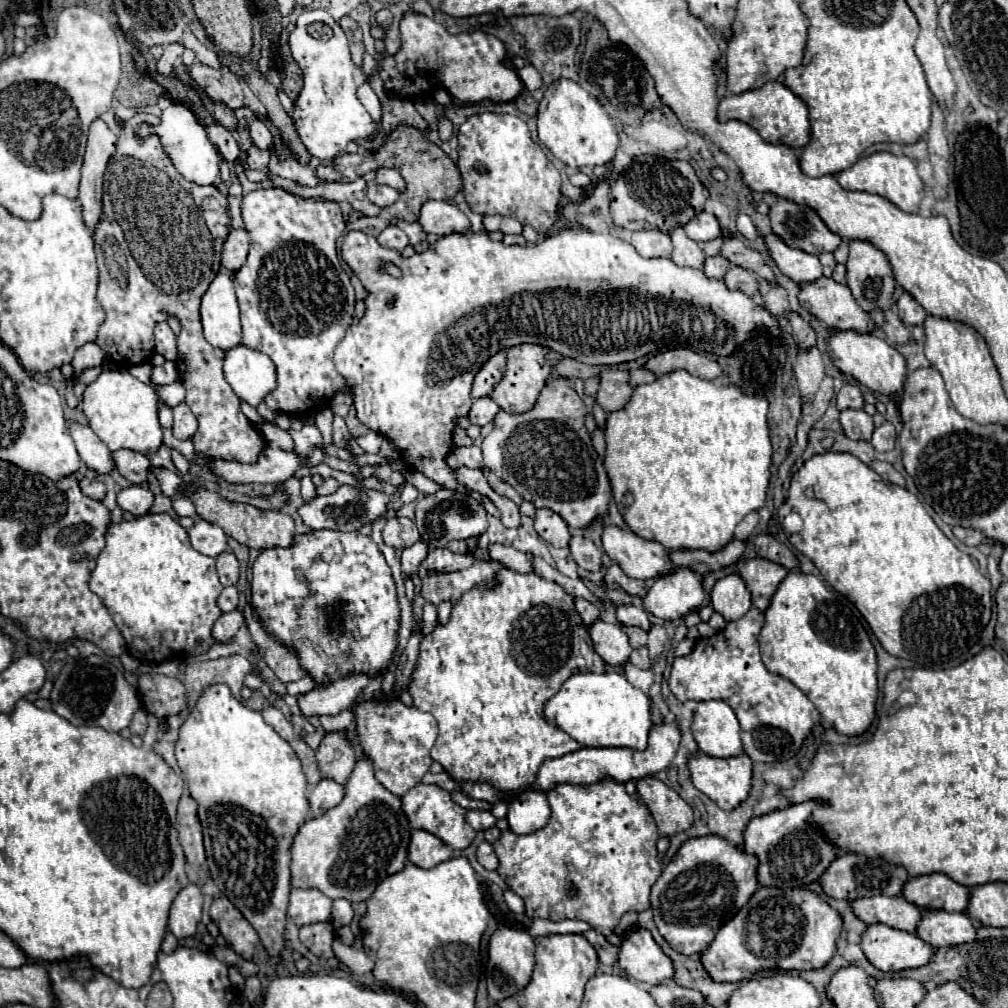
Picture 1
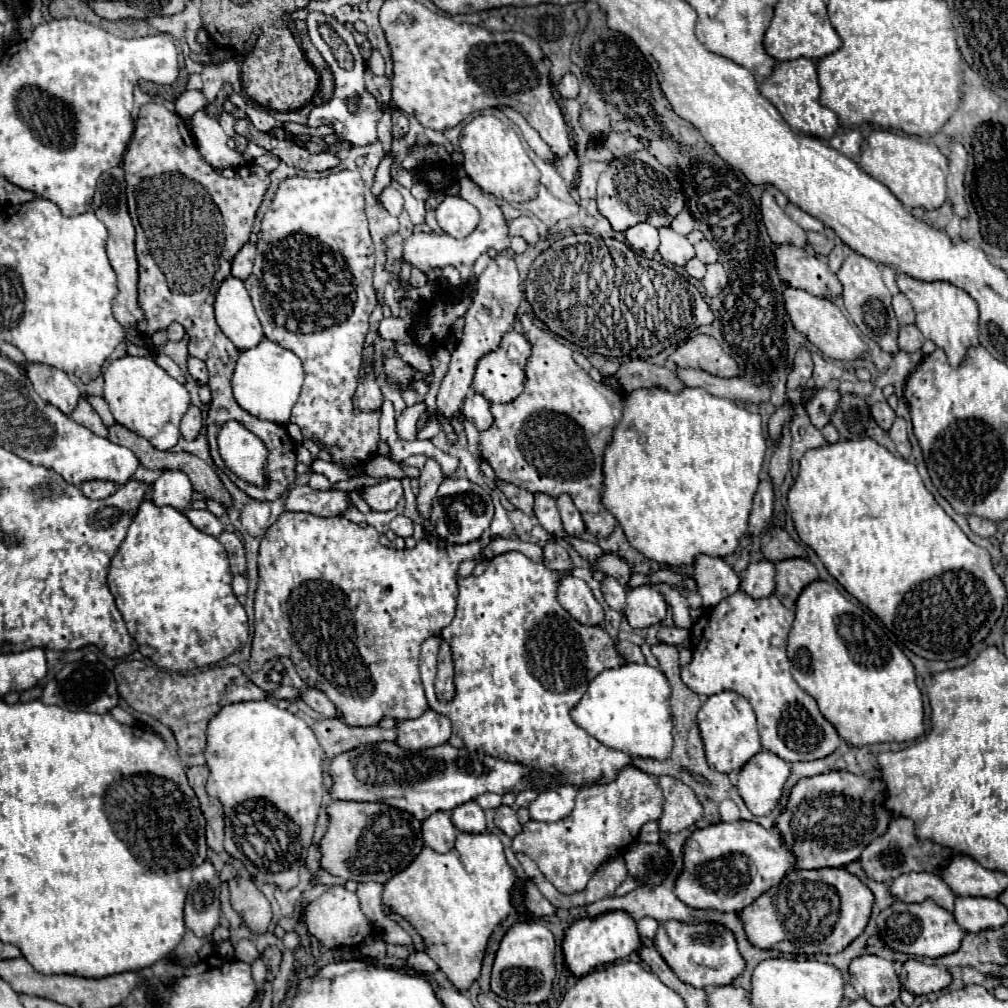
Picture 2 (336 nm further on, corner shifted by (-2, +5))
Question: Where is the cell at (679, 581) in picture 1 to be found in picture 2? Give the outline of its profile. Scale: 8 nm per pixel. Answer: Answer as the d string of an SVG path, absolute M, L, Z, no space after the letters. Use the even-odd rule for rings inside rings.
M639 586L631 588L627 592L625 602L625 618L631 628L649 628L655 624L661 624L667 612L667 602L663 594L653 590L651 586Z

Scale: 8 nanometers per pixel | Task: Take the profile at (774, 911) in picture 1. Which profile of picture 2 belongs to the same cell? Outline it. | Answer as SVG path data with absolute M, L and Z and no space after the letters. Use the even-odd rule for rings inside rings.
M817 868L817 870L793 870L787 874L781 884L769 888L761 894L753 904L741 910L741 920L745 924L745 932L749 932L749 940L753 946L765 950L779 950L793 956L809 956L809 954L837 954L845 950L859 934L863 934L871 908L873 908L873 892L849 870L845 868ZM835 892L845 892L845 908Z

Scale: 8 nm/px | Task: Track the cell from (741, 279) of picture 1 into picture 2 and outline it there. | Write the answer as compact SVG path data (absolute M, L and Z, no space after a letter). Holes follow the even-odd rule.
M719 262L715 264L709 264L707 266L707 272L703 276L703 288L705 288L705 294L709 298L715 298L721 294L721 290L727 286L727 274L723 270L723 266Z

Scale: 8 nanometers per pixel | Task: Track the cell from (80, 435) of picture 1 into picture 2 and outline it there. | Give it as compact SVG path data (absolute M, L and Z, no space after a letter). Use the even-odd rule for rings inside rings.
M31 364L27 368L27 378L31 380L35 392L45 402L57 406L65 414L69 414L75 408L81 396L79 388L71 382L71 378L63 370L45 364Z

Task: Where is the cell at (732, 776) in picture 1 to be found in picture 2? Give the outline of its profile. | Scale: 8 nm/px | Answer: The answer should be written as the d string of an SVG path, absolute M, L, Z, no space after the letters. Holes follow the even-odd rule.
M763 750L737 774L737 790L755 816L773 812L791 774L791 764L777 754Z

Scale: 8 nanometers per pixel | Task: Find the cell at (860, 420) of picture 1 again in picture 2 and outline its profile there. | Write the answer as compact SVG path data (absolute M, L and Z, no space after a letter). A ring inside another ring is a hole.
M877 402L871 406L871 412L873 412L873 418L877 420L877 424L883 428L883 430L889 430L893 420L895 420L895 412L893 408L887 404L887 402Z

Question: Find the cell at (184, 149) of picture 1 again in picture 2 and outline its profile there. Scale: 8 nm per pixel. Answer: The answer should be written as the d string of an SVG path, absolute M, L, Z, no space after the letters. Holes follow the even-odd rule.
M203 110L197 112L197 116L193 116L193 120L187 122L187 126L191 128L191 132L195 136L201 156L213 168L217 168L217 170L239 168L247 162L253 162L253 158L227 146L227 136L225 136L221 124L217 122L217 118L207 116Z

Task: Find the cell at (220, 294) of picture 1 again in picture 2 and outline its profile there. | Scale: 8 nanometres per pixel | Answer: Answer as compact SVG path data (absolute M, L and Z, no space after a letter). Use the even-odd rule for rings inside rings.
M233 276L217 290L215 318L219 328L239 350L255 348L265 338L245 284Z

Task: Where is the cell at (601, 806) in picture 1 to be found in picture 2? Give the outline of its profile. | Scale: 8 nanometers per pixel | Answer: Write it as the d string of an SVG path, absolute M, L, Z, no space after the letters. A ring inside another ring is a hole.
M625 766L617 780L603 786L581 788L575 796L573 812L557 822L527 822L523 832L513 838L513 852L527 854L537 862L545 878L563 894L575 894L585 890L595 868L607 858L621 854L625 846L637 840L643 824L659 820L663 812L663 792L655 778L647 772Z

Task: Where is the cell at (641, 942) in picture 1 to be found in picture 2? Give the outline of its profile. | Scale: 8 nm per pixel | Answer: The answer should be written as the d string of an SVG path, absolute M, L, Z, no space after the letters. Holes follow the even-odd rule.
M667 920L659 924L657 936L653 938L657 952L665 958L665 962L673 968L673 972L695 988L717 988L731 984L745 970L745 960L739 954L735 936L729 928L717 922L699 922L685 924L677 920ZM711 930L711 940L709 940Z

